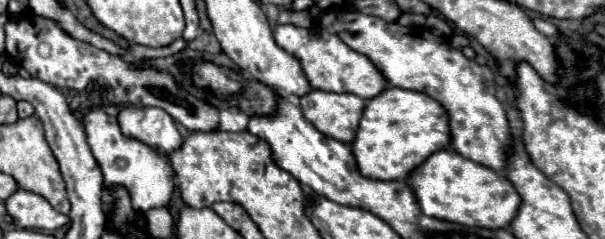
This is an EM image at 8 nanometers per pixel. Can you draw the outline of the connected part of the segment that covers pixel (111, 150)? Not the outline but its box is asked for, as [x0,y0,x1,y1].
[82,107,174,215]

